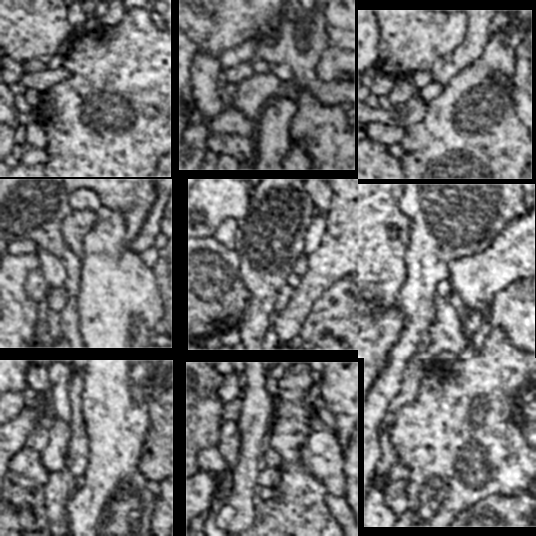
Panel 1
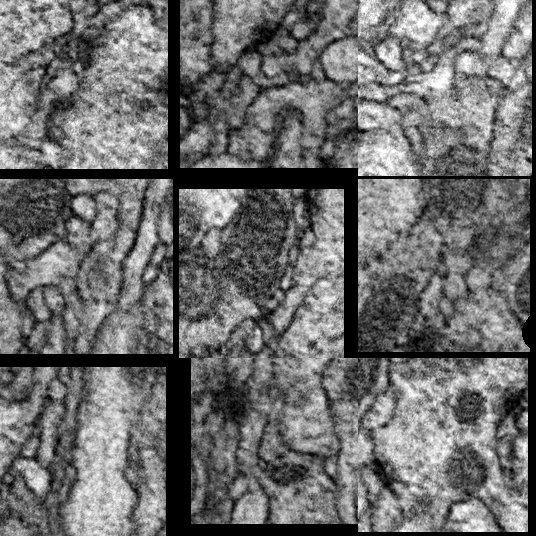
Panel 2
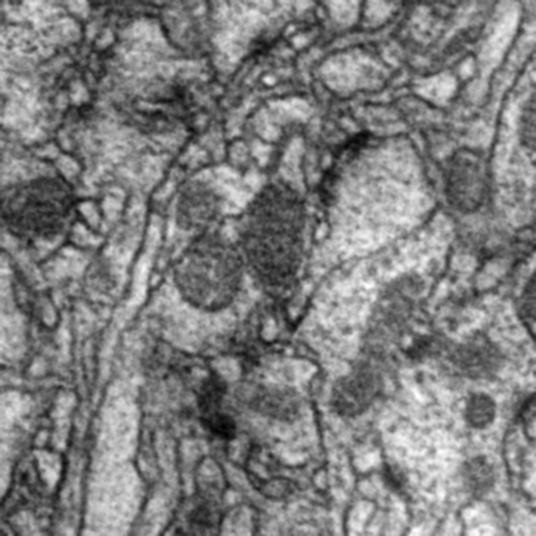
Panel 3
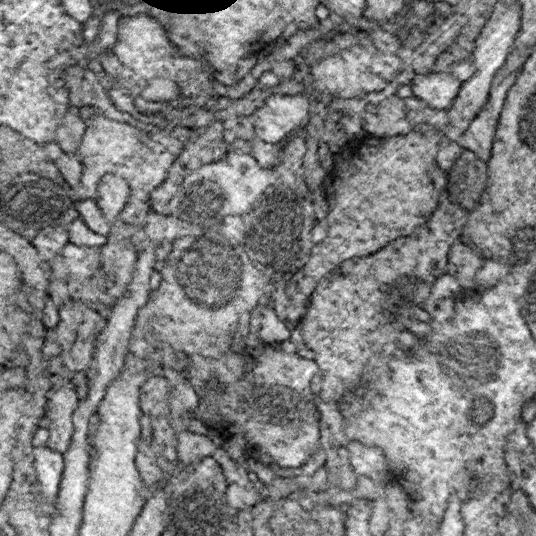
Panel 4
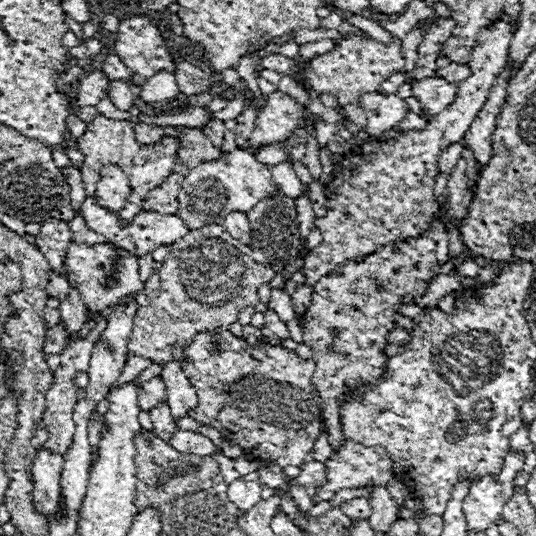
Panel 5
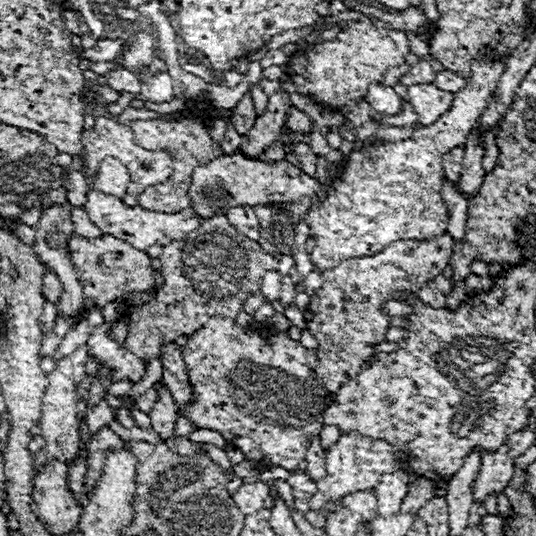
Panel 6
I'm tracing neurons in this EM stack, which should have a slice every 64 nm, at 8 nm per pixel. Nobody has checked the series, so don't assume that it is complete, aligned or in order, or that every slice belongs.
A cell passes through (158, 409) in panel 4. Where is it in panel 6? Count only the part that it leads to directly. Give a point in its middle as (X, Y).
(146, 402)

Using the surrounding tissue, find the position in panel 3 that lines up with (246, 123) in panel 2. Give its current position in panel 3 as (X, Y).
(245, 134)

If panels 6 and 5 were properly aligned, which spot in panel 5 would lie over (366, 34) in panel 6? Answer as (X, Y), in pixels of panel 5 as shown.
(368, 37)

